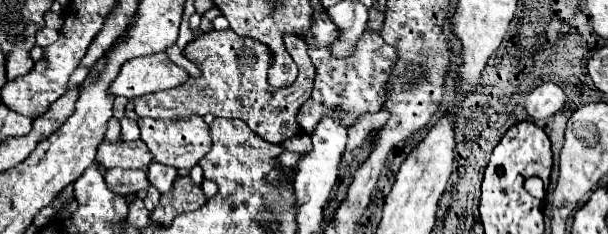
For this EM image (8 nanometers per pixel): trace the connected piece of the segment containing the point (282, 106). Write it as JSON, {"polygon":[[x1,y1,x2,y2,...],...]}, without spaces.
{"polygon":[[223,29,223,31,209,31,203,33,201,37,193,39,187,49,185,49,185,57,189,57,191,61,201,63,201,77,199,79,189,79,187,83,163,91,163,93,149,93,143,97,137,97,135,103,135,113,137,117,153,117,153,119,185,119,191,115,207,115,211,113,213,117,233,117,233,119,243,119,259,137,263,137,269,143,283,143,285,139,291,139,293,135,299,133,299,123,297,123,297,113,301,109,301,105,309,99,311,89,313,89,313,79,315,79,315,67,307,55,307,43,303,37,299,35,283,35,283,43,289,51,289,55,293,57,293,61,299,67,299,75,295,79,293,85,289,87,271,87,267,81,267,65,269,65,269,47,263,45,261,41,253,39,253,37,239,37,237,33,233,33,231,29]]}

